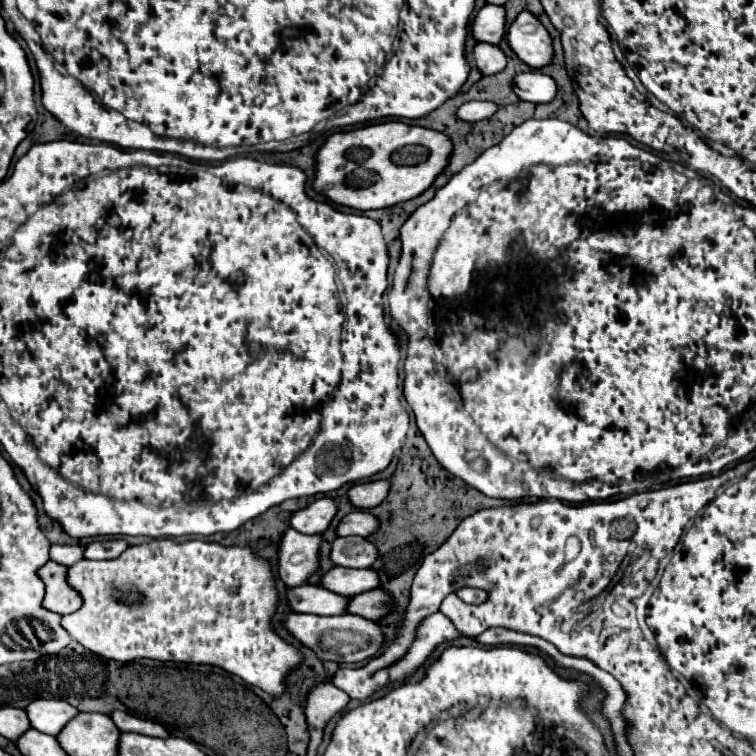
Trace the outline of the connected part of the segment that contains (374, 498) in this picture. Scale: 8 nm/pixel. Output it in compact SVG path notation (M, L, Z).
M369 481L353 485L347 491L347 497L357 509L371 509L385 499L387 491L389 491L389 481Z

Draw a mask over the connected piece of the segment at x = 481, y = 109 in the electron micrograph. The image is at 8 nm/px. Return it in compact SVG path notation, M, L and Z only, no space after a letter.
M467 101L467 103L463 103L457 109L457 117L461 121L475 123L475 121L489 119L495 111L497 111L497 105L493 105L493 103L487 103L487 101Z

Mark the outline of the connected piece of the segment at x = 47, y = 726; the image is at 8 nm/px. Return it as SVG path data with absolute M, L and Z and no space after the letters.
M35 699L25 709L29 723L33 729L57 735L69 721L69 717L75 717L77 711L63 699Z

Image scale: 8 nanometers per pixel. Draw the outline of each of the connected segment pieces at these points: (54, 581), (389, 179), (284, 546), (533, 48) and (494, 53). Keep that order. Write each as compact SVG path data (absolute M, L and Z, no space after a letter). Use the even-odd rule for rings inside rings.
M47 561L37 571L41 581L45 583L43 607L47 611L53 611L59 615L73 613L77 607L81 607L81 597L77 597L77 593L73 593L73 589L69 589L69 585L65 585L65 569L67 567L63 567L63 565Z
M385 121L359 127L353 131L333 133L315 153L313 189L323 193L329 201L337 205L345 205L359 211L393 207L397 203L421 195L435 181L435 177L445 169L449 161L449 149L451 149L449 139L441 137L441 133L421 129L417 125L407 125L403 121ZM403 145L427 147L429 151L427 161L415 167L395 165L391 161L391 153ZM357 171L363 173L363 177L357 177Z
M285 529L277 551L277 577L287 585L303 585L317 569L319 535L303 535L295 529Z
M521 11L511 23L507 31L507 43L513 53L531 69L541 69L553 59L549 33L529 11Z
M477 43L473 49L473 57L475 57L475 65L481 75L495 75L507 65L505 53L495 45Z

